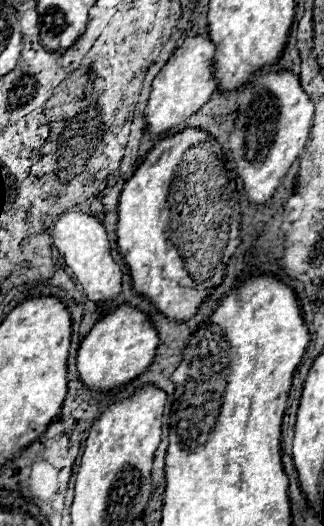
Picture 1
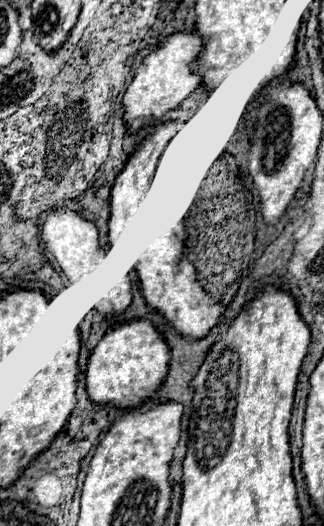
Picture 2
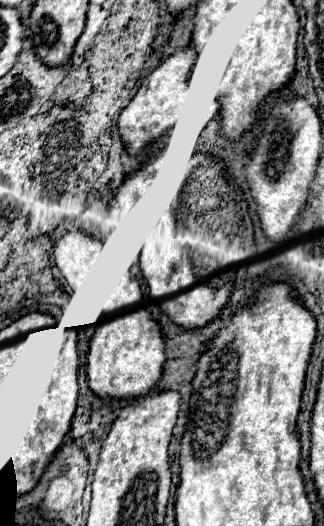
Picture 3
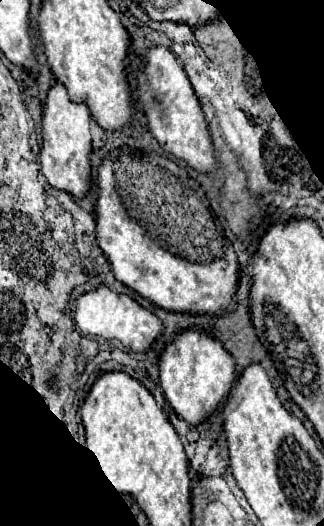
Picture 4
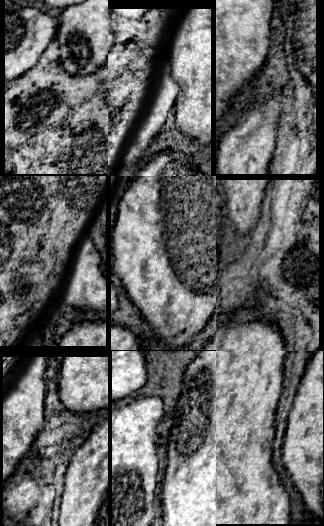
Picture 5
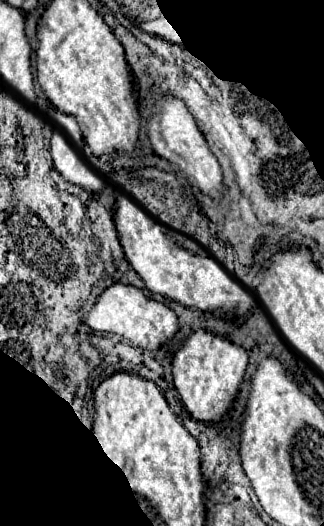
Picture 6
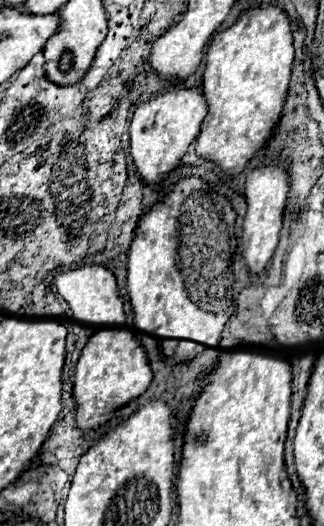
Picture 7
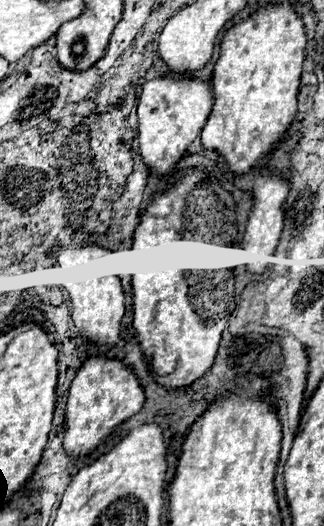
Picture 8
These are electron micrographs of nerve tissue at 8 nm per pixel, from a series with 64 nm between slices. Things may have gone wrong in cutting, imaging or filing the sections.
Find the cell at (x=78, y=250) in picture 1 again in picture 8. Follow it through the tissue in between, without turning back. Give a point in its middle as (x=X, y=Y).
(x=98, y=299)

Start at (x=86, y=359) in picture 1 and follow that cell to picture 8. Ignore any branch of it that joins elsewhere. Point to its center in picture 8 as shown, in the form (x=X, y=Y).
(x=104, y=395)

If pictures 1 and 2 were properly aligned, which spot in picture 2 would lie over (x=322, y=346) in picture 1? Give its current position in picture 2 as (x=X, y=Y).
(x=323, y=348)

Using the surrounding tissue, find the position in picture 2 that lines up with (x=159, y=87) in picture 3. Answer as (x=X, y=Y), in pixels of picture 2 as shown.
(x=157, y=75)

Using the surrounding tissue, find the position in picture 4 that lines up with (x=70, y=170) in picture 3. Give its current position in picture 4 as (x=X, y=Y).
(x=41, y=244)

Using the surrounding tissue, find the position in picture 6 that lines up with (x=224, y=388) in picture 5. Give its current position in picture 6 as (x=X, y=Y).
(x=296, y=326)

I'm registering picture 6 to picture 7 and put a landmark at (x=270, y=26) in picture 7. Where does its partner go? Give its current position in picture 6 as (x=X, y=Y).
(x=72, y=19)

